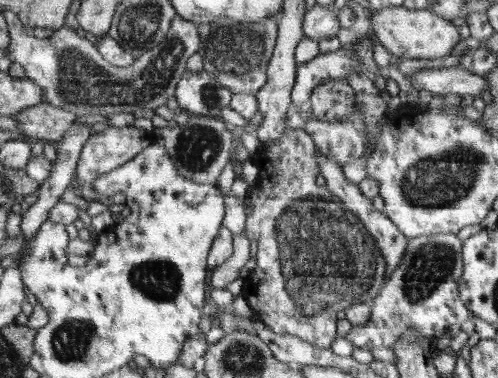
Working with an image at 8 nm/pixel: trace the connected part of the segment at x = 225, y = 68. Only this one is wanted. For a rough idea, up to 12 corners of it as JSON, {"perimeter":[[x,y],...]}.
{"perimeter":[[278,21],[196,27],[204,69],[232,92],[268,81]]}

